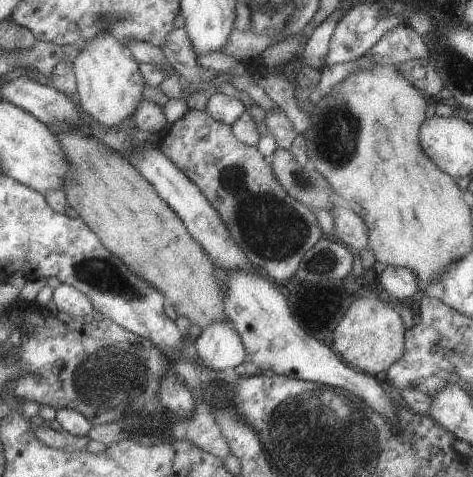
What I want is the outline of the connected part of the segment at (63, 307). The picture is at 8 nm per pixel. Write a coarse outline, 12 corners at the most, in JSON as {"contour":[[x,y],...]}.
{"contour":[[71,285],[53,289],[57,311],[83,319],[95,311],[89,297]]}

